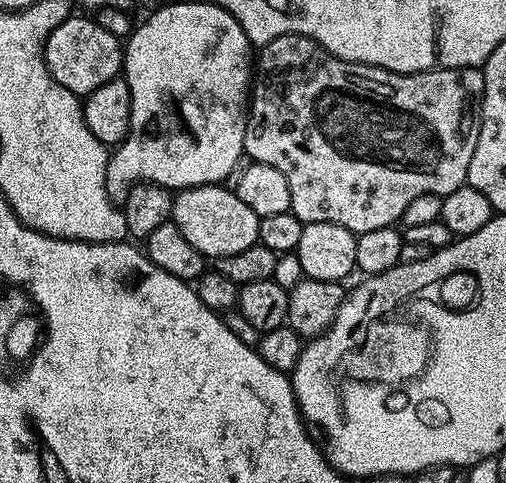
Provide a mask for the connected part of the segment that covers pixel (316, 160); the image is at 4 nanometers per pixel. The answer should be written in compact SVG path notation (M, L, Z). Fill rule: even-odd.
M283 35L274 41L263 44L254 59L254 74L252 77L250 102L248 104L248 124L246 125L246 137L244 138L244 155L253 163L274 165L274 169L278 169L278 173L282 173L282 177L286 177L286 185L290 185L291 212L293 215L298 216L303 223L333 223L334 225L342 225L346 229L350 229L353 235L358 236L362 233L370 233L370 229L382 229L383 227L399 224L406 213L406 205L410 205L410 201L414 201L414 197L422 197L423 195L443 197L454 193L454 189L465 186L468 170L470 169L470 157L474 157L474 149L478 145L478 133L480 132L478 116L483 98L484 73L480 67L438 67L430 71L415 71L409 75L403 75L397 71L387 71L384 67L371 67L365 63L351 63L345 59L339 59L336 55L331 55L325 47L319 47L313 39L308 39L304 35Z

